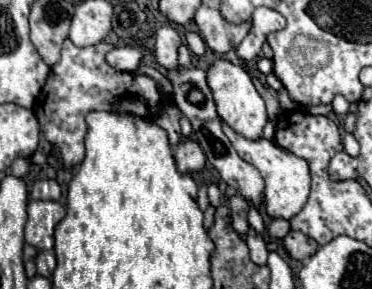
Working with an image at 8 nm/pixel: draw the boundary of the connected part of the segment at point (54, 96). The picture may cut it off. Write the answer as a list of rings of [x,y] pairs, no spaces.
[[[65,40],[61,60],[51,68],[51,74],[35,102],[35,116],[39,120],[41,132],[59,150],[65,168],[73,168],[83,162],[87,136],[85,116],[89,112],[129,112],[143,120],[155,120],[161,114],[163,104],[169,102],[153,78],[111,68],[105,60],[105,54],[113,48],[115,46],[107,42],[99,42],[91,48],[77,48],[71,44],[71,40]]]

